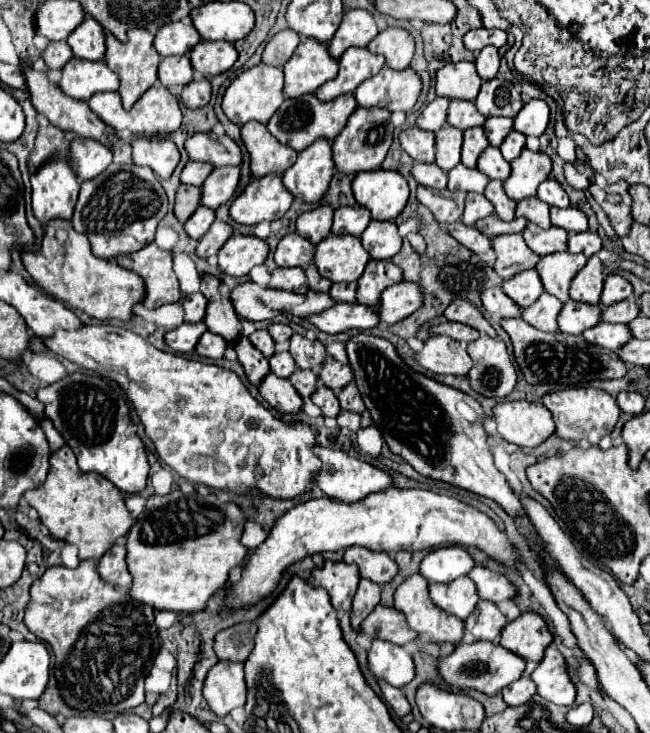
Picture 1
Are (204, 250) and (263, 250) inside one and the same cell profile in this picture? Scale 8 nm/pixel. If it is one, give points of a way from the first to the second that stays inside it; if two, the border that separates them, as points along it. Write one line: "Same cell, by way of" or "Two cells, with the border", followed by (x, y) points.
Two cells, with the border (218, 254), (218, 251), (222, 249), (224, 243), (226, 243), (226, 241), (230, 239), (230, 237), (232, 237), (233, 234), (235, 234)

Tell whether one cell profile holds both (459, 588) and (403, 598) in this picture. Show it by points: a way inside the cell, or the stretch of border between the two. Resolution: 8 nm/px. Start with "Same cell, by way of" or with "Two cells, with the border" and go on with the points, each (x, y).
Two cells, with the border (429, 583), (429, 596), (434, 605), (442, 609), (442, 611), (464, 620)

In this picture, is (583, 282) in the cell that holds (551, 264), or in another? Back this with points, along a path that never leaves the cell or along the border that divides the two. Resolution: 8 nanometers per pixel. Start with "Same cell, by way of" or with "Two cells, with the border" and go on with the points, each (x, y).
Two cells, with the border (569, 298), (571, 282), (574, 280), (575, 274), (578, 274), (579, 270), (582, 270), (583, 266), (586, 265), (586, 263), (588, 262), (588, 258)

